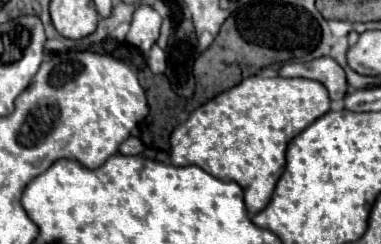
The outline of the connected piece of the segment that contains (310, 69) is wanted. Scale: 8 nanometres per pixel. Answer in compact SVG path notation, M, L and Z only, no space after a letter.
M316 58L310 62L302 64L284 64L278 70L280 76L300 76L300 78L310 78L326 86L330 100L342 100L348 92L346 76L344 70L332 60L332 58Z

